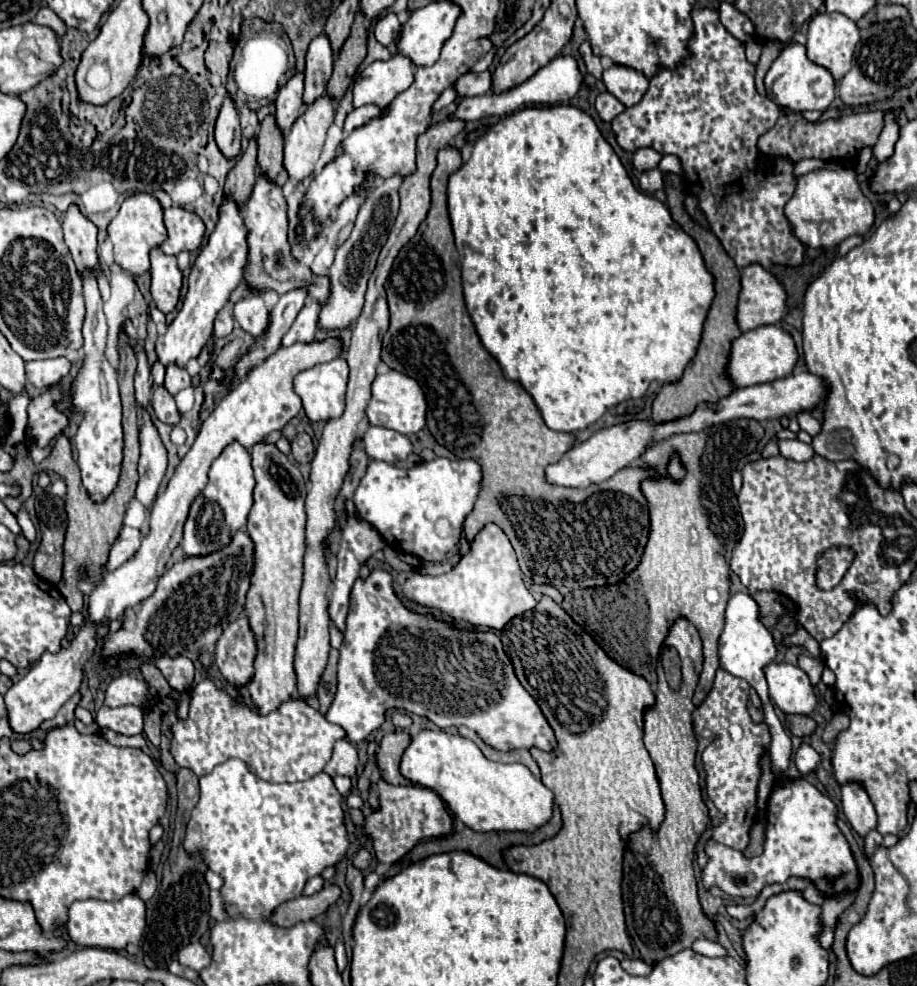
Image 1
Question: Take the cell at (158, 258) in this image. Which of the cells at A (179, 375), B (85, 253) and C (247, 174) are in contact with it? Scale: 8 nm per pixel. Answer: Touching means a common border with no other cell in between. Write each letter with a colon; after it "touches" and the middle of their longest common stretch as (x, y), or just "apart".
A: apart
B: apart
C: apart

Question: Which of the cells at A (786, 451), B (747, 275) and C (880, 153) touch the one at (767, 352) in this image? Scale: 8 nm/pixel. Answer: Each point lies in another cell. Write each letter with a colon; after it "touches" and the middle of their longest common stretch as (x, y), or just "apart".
A: apart
B: touches (760, 325)
C: apart

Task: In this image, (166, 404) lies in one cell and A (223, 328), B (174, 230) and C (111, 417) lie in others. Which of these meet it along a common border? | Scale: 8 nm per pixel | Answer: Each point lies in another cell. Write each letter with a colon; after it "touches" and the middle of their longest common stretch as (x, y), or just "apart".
A: apart
B: apart
C: apart

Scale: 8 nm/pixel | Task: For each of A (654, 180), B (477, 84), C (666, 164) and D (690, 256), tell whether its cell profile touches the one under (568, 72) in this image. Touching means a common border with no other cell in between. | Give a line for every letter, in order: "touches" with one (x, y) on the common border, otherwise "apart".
A: apart
B: touches (477, 95)
C: apart
D: touches (534, 106)

